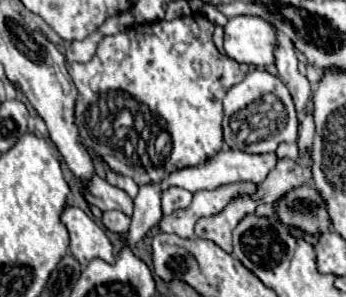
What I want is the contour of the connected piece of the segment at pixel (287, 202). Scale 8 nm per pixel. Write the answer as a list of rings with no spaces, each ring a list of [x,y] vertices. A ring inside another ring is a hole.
[[[306,185],[288,191],[280,199],[278,219],[284,225],[300,227],[310,235],[318,235],[330,229],[328,211],[324,207],[324,201],[320,199],[320,193]]]

